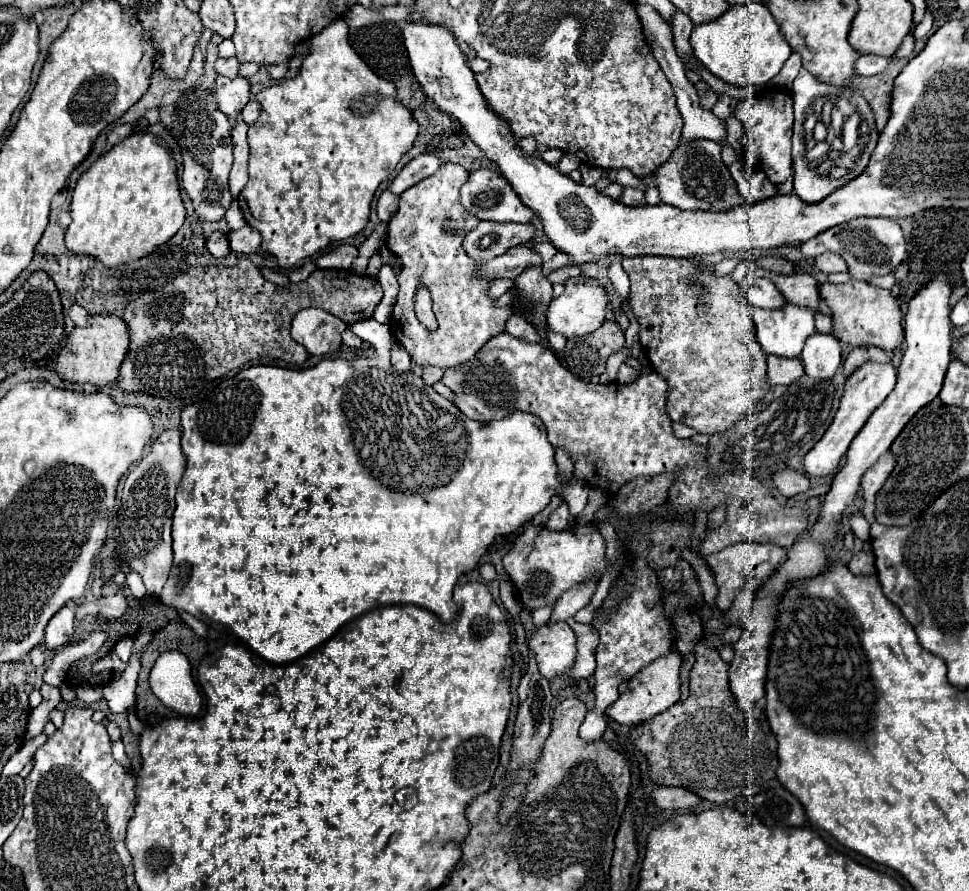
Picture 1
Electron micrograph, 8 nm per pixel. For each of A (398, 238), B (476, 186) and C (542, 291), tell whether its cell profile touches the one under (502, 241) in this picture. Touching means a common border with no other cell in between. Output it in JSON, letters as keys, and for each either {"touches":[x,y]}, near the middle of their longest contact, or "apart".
{"A":{"touches":[464,247]},"B":{"touches":[504,221]},"C":"apart"}

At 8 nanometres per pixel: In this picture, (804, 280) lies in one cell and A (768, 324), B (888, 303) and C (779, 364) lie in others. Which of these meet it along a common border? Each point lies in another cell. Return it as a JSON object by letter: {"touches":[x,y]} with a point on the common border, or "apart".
{"A":{"touches":[801,306]},"B":{"touches":[819,292]},"C":"apart"}

